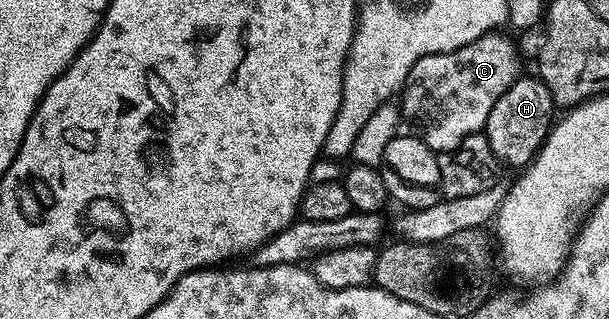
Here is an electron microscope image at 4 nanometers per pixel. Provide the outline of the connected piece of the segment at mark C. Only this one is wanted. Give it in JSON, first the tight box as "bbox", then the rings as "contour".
{"bbox":[399,32,519,152],"contour":[[[501,32],[485,34],[479,40],[458,50],[423,56],[413,65],[399,98],[399,109],[404,121],[409,121],[414,126],[412,129],[416,131],[421,141],[427,144],[427,148],[435,152],[454,150],[456,146],[463,144],[467,136],[484,131],[487,116],[491,116],[491,108],[495,108],[495,100],[499,100],[499,96],[503,96],[503,92],[507,92],[507,88],[511,88],[511,84],[519,77],[516,47],[503,35]]]}

